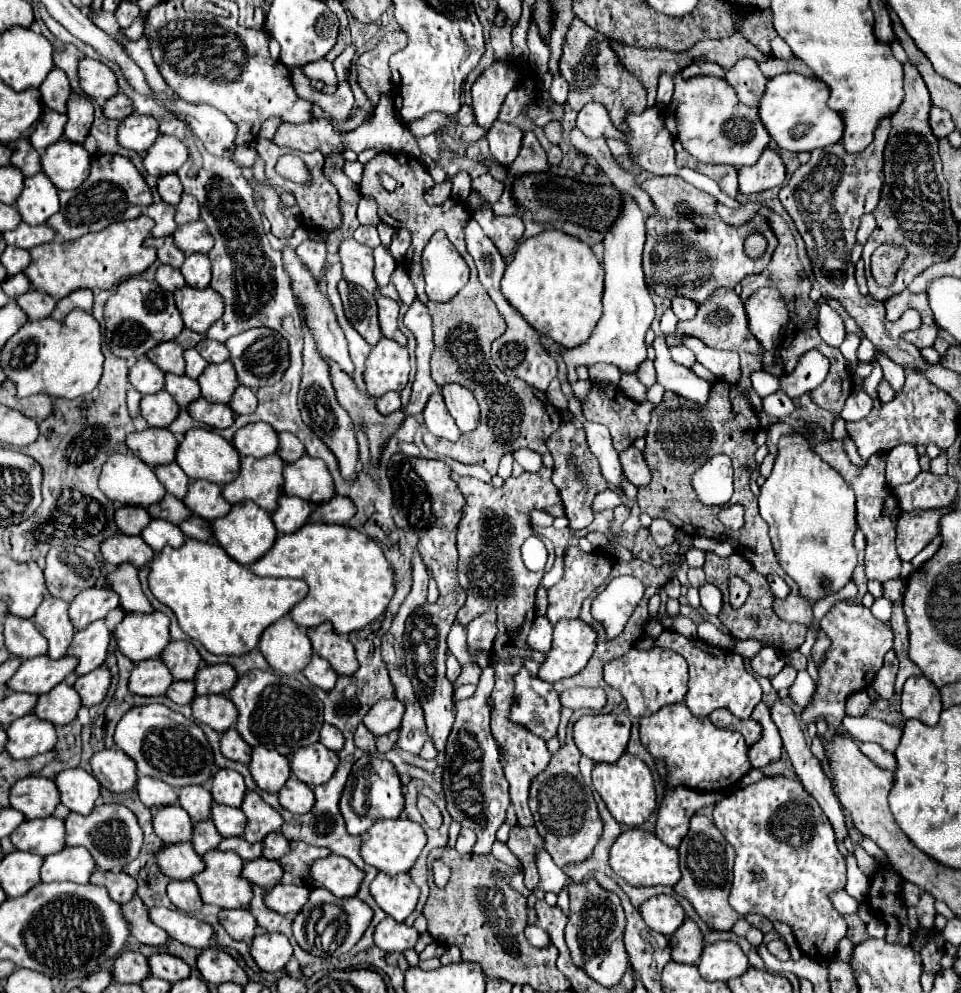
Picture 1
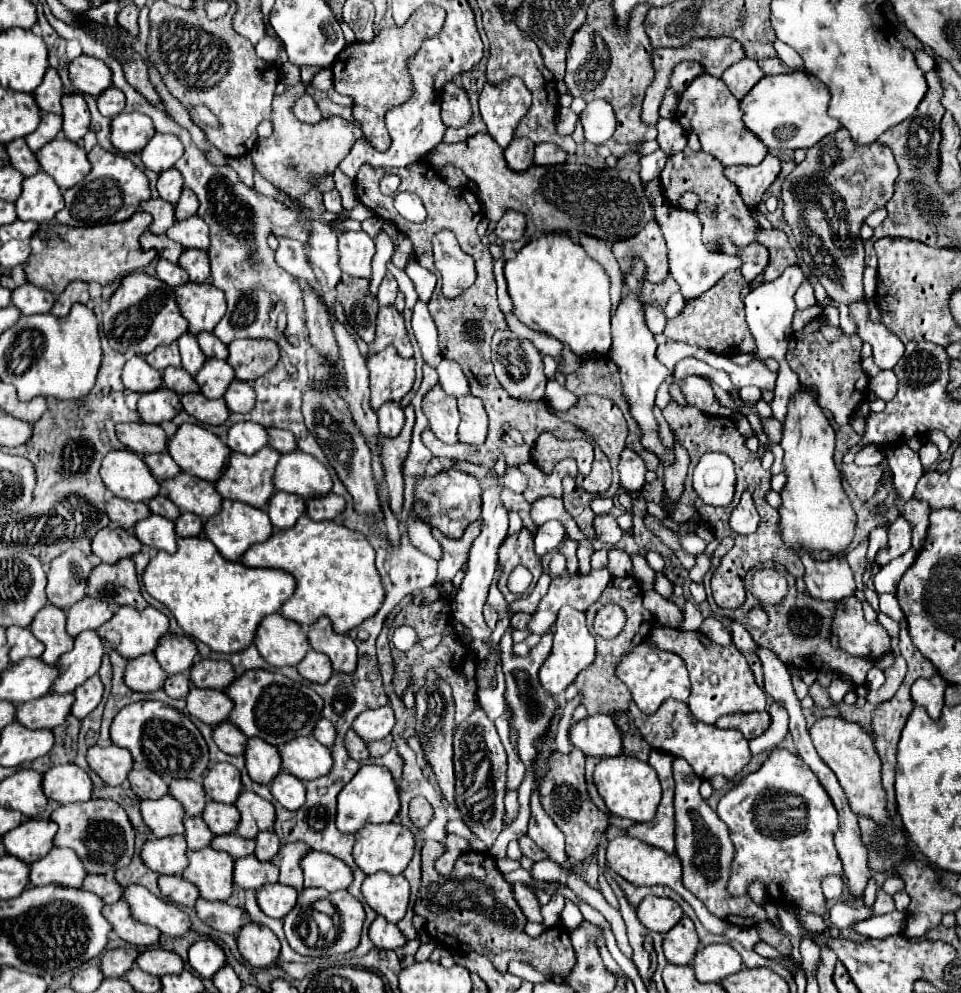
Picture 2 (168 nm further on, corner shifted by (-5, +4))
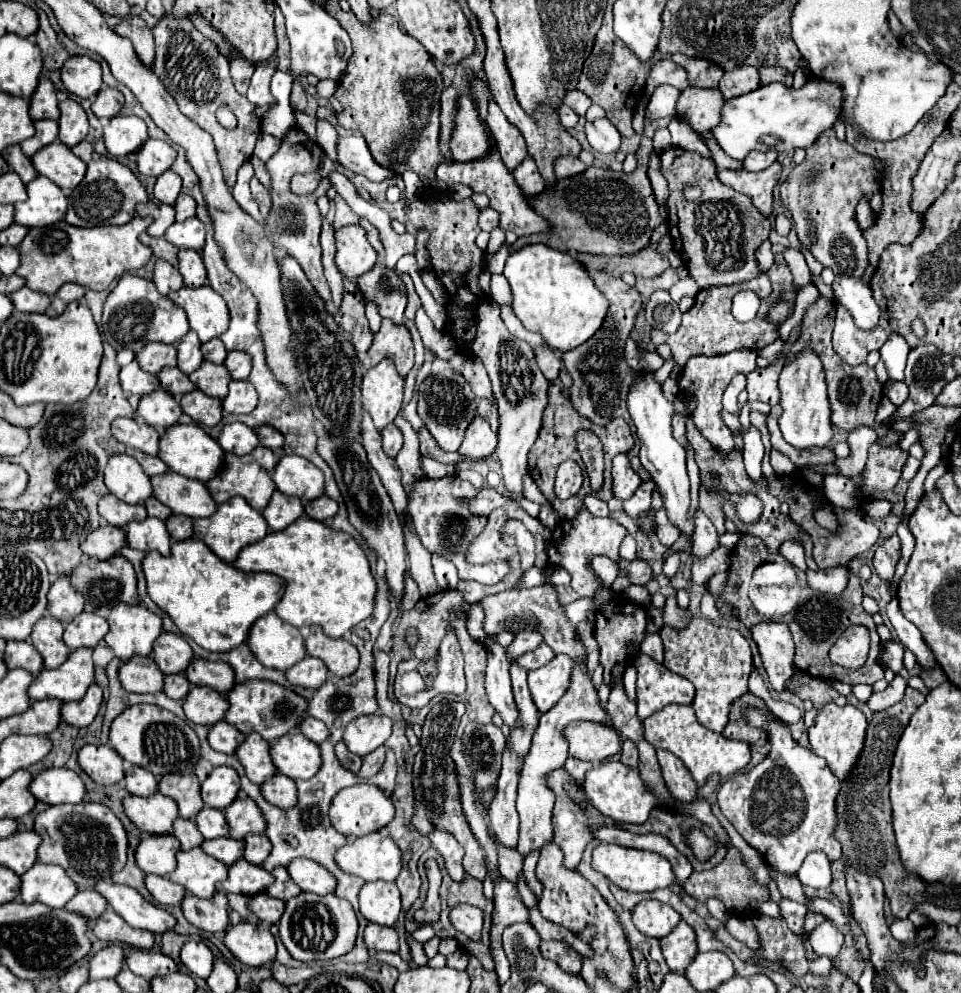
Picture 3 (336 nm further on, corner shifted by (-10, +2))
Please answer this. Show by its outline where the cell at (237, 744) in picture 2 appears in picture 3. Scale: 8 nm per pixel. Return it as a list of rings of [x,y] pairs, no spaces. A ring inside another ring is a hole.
[[[218,721],[210,733],[208,733],[208,743],[212,749],[220,751],[220,753],[226,753],[226,755],[232,755],[236,753],[238,745],[242,743],[244,735],[238,733],[238,729],[234,729],[230,723],[226,721]]]

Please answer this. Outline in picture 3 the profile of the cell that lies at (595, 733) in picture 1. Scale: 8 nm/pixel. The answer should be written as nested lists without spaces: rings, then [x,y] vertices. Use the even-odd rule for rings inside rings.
[[[574,721],[562,729],[570,749],[568,753],[576,759],[600,763],[612,755],[620,753],[620,735],[610,725],[590,723],[590,721]]]

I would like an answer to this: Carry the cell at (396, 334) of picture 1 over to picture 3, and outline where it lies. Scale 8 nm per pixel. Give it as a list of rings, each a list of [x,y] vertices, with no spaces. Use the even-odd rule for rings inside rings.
[[[390,319],[382,321],[380,331],[374,337],[372,347],[368,349],[368,355],[364,359],[364,367],[370,369],[378,365],[380,359],[392,359],[398,375],[406,377],[406,373],[414,365],[414,345],[410,339],[410,333],[404,325],[394,325]]]

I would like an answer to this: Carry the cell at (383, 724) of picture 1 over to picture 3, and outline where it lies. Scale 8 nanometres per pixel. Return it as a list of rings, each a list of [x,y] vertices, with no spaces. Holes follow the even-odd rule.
[[[380,713],[374,715],[360,715],[358,719],[346,725],[342,741],[346,743],[348,751],[354,755],[368,755],[378,749],[392,733],[392,721]]]

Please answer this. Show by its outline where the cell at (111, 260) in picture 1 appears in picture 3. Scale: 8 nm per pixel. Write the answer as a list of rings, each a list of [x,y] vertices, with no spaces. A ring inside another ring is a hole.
[[[134,217],[130,223],[120,227],[104,225],[88,229],[58,221],[58,225],[28,229],[26,239],[18,245],[20,267],[16,273],[26,279],[26,287],[46,293],[48,297],[54,297],[64,283],[78,283],[92,291],[104,291],[116,277],[144,267],[152,257],[152,249],[138,241],[138,235],[146,231],[152,221],[152,217]]]

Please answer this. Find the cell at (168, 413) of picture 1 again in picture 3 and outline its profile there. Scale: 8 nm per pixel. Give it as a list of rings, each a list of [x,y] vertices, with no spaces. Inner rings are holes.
[[[156,389],[154,393],[140,397],[138,413],[148,425],[162,431],[180,419],[182,409],[180,403],[170,393],[166,393],[164,389]]]

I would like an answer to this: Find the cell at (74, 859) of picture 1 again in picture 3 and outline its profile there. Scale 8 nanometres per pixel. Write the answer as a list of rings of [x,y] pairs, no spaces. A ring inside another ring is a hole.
[[[34,863],[20,879],[20,901],[26,905],[44,903],[60,909],[76,895],[76,883],[60,865]]]

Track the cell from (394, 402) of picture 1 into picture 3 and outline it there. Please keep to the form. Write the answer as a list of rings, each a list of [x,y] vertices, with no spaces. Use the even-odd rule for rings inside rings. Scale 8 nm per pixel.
[[[392,423],[382,431],[382,449],[388,457],[396,457],[398,451],[402,449],[402,433],[398,431],[398,427]]]

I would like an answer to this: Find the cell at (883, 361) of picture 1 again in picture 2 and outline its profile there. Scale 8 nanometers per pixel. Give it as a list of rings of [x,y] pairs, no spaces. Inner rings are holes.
[[[853,303],[849,307],[851,319],[859,325],[857,335],[871,343],[873,347],[873,359],[879,369],[893,369],[897,361],[901,359],[905,345],[897,335],[893,335],[883,323],[873,323],[867,319],[867,307],[863,303]]]

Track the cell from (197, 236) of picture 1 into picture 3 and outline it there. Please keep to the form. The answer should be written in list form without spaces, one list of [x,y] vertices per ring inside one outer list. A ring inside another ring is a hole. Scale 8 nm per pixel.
[[[192,217],[182,223],[174,223],[166,229],[164,235],[172,245],[180,249],[196,249],[200,251],[204,245],[204,225],[200,219]]]

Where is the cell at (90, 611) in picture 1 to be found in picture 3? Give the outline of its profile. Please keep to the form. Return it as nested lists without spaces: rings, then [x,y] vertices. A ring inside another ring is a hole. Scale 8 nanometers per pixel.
[[[80,613],[74,617],[64,631],[64,643],[70,651],[76,651],[80,647],[94,649],[102,637],[108,633],[106,619],[94,615],[94,613]]]

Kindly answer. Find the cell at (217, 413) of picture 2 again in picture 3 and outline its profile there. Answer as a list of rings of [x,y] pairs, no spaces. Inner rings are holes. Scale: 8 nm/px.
[[[194,389],[194,391],[186,393],[180,399],[180,405],[182,405],[182,411],[186,415],[190,415],[198,425],[214,427],[222,419],[222,405],[220,405],[220,401],[214,399],[214,397],[208,397],[200,389]]]

